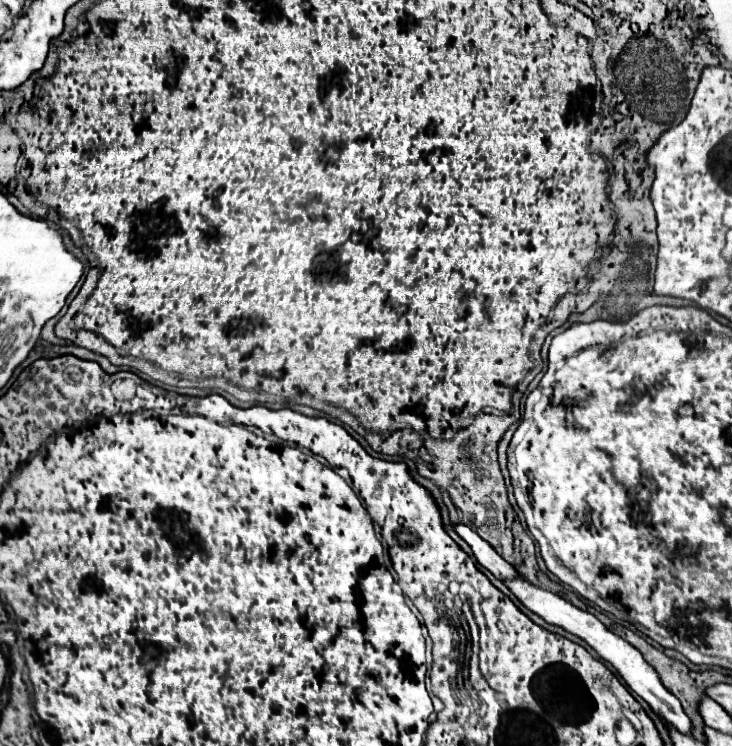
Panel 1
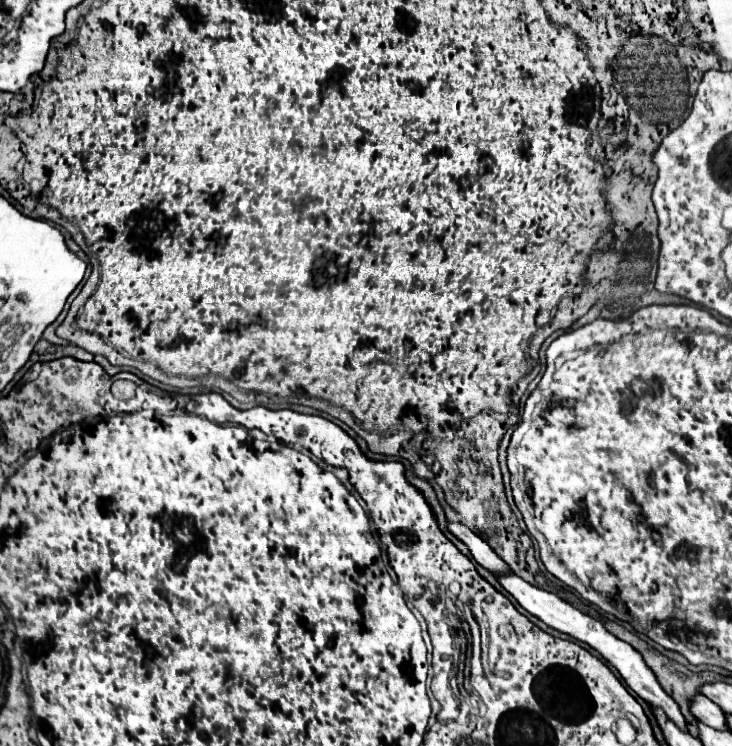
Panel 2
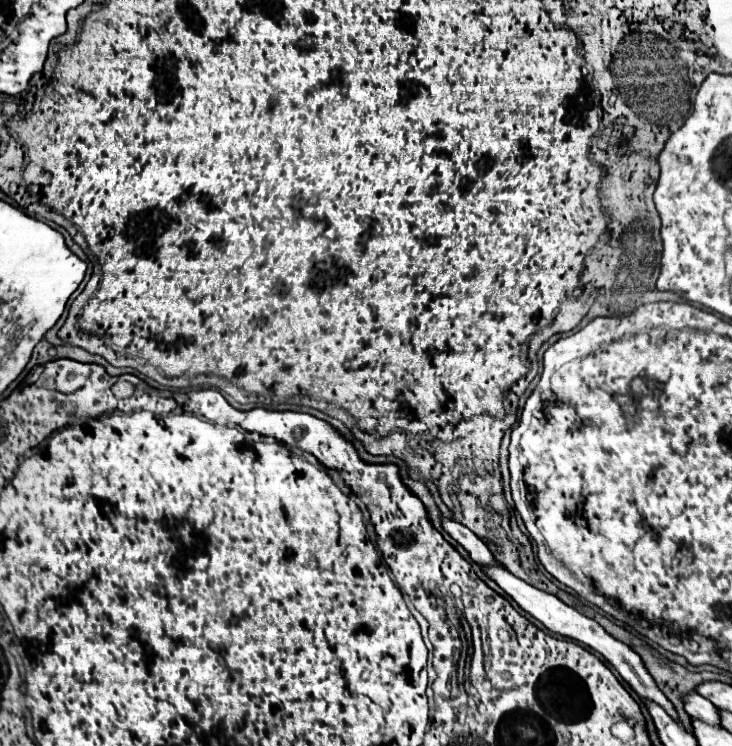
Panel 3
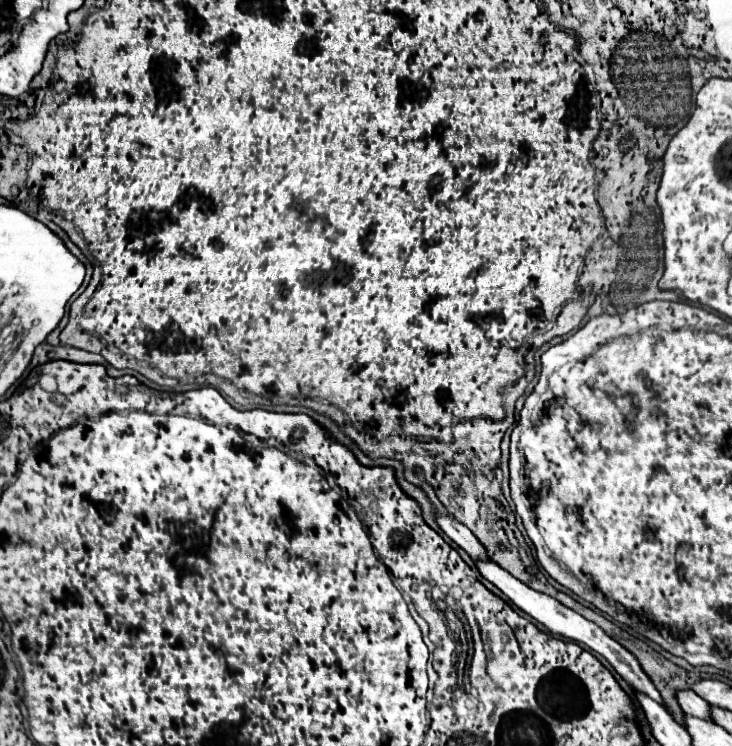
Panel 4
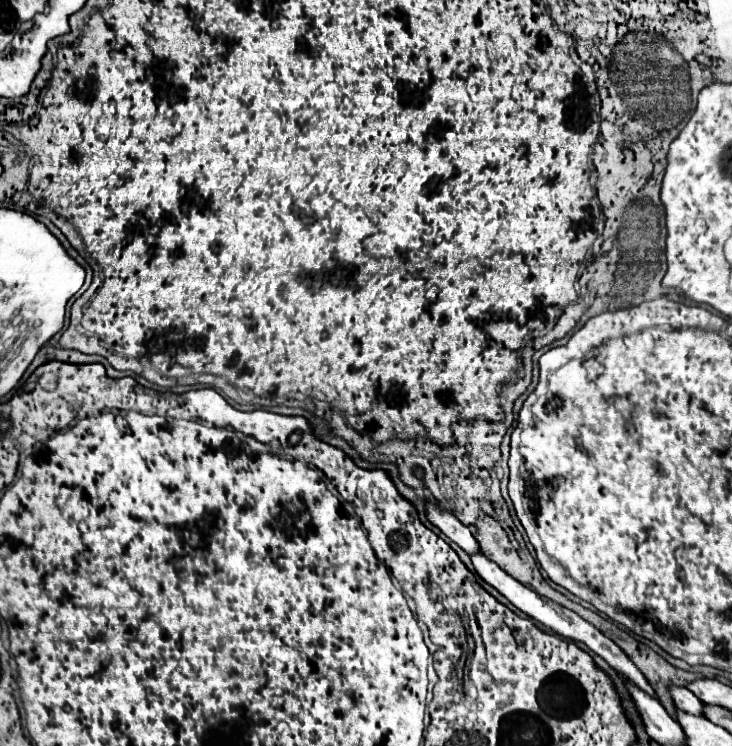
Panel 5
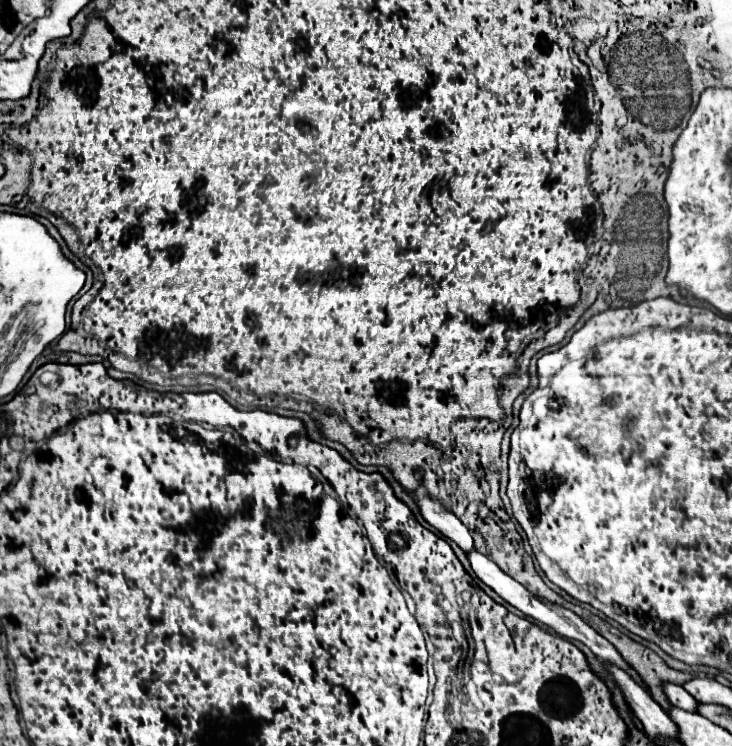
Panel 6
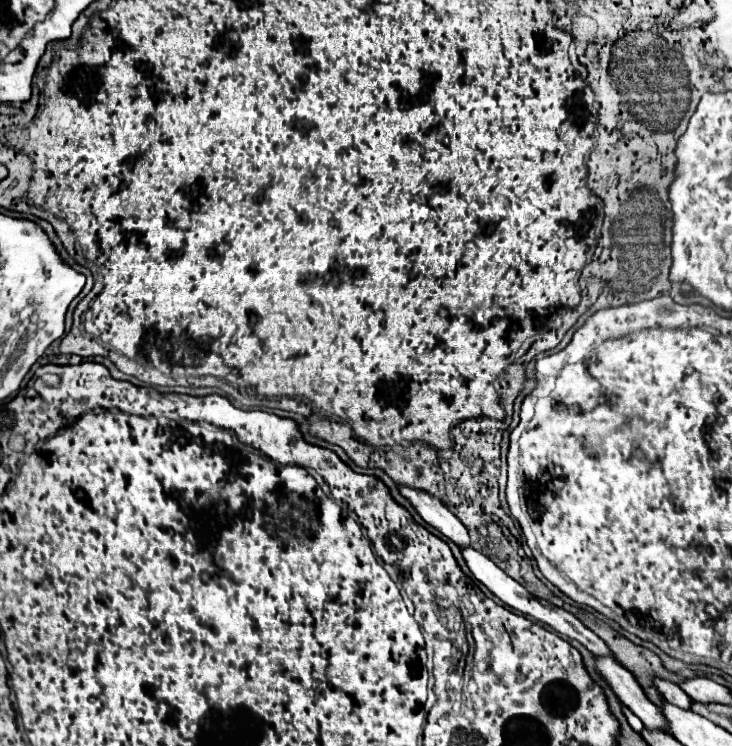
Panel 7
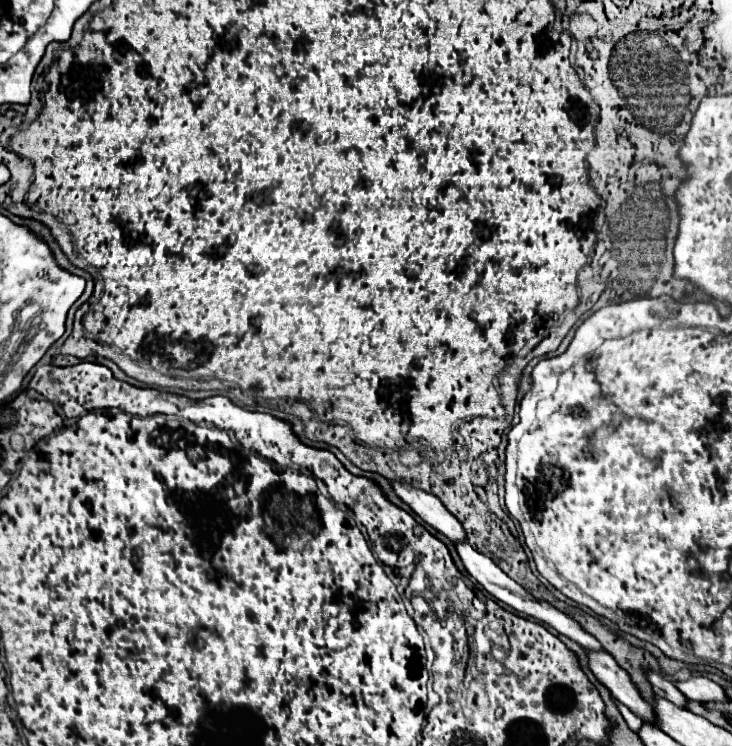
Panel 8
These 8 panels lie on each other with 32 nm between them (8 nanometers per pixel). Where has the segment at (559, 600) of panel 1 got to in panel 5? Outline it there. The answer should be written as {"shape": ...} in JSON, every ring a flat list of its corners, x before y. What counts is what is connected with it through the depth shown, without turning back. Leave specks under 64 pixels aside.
{"shape":[[472,554,470,560,472,560,472,566,474,566,474,572,476,572,486,584,490,584,492,588,496,588,496,590,498,590,510,604,514,604,520,612,524,612,526,616,530,616,530,618,534,618,536,622,544,624,546,628,550,628,552,632,556,632,556,634,562,636,562,638,568,638,568,640,574,640,574,642,584,642,594,654,598,654,600,658,604,658,612,668,616,668,618,672,622,672,622,674,624,674,628,680,632,680,638,688,642,688,642,690,648,692,652,698,656,698,652,686,646,682,646,678,642,676,642,672,634,666,634,662,632,662,610,638,606,638,598,628,594,628,590,622,586,622,584,618,580,618,576,612,572,612,572,610,568,610,568,608,556,604,554,600,548,600,548,598,544,598,544,596,532,592,530,588,526,588,524,584,520,584,518,580,514,580,510,574,506,574,498,564,494,564,492,560,488,560,484,554]]}

